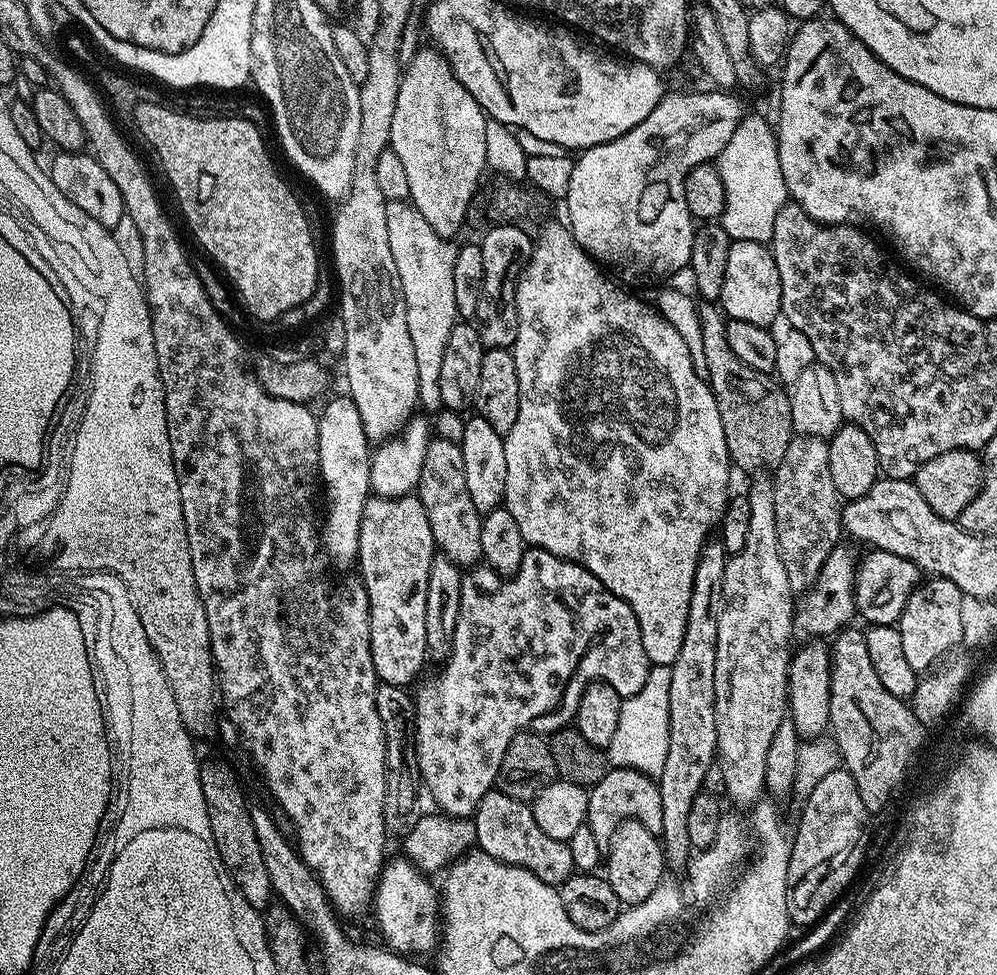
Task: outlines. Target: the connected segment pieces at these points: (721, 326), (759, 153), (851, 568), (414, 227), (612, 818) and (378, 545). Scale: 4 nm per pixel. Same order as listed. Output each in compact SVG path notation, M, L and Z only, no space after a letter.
M715 303L699 305L702 326L702 351L706 353L709 371L708 385L718 402L718 414L722 414L722 430L726 434L728 458L744 472L760 474L763 468L775 470L794 433L792 430L792 402L789 393L769 373L753 370L740 361L726 342L728 320Z
M745 115L734 134L730 134L730 142L720 151L715 165L726 190L724 212L718 222L728 237L768 244L774 234L774 218L778 218L778 210L790 200L786 178L782 178L773 125L768 125L760 116Z
M840 542L836 548L830 550L829 557L822 565L822 570L813 582L812 588L808 588L795 601L792 613L792 634L800 642L820 642L827 638L835 637L836 633L849 627L857 615L856 610L856 565L858 563L858 552L847 548L846 543Z
M403 200L387 201L386 234L390 238L390 254L394 254L394 266L404 295L406 326L410 326L410 342L414 342L414 359L418 362L418 404L428 414L435 414L442 407L442 390L438 390L438 378L442 378L442 353L446 351L450 330L458 323L454 306L454 258L458 248L430 230L426 218Z
M609 767L602 782L593 784L588 789L588 819L594 838L601 842L611 840L612 836L628 820L642 822L651 832L659 834L662 830L662 794L659 783L653 777L633 768Z
M369 495L362 510L360 541L356 551L359 579L368 595L368 621L370 622L370 650L381 684L393 684L399 688L411 685L411 680L424 668L424 655L430 651L426 638L426 590L430 579L430 568L438 549L434 534L430 530L430 518L426 518L426 506L422 506L419 495L400 497Z

